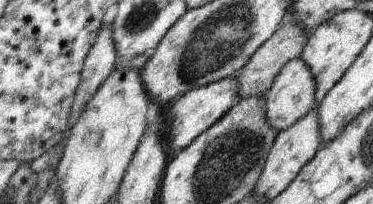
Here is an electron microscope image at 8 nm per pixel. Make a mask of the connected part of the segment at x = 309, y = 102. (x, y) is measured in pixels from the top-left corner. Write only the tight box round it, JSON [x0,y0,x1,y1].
[265,58,317,132]

